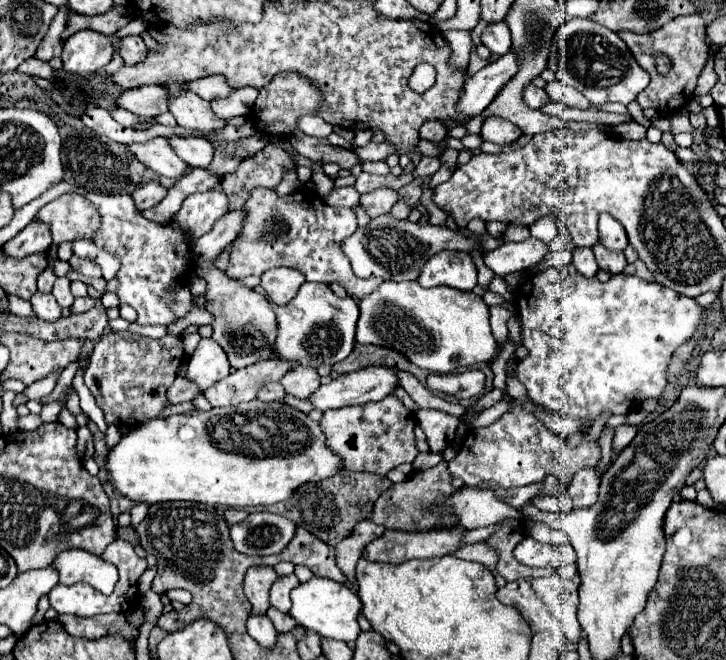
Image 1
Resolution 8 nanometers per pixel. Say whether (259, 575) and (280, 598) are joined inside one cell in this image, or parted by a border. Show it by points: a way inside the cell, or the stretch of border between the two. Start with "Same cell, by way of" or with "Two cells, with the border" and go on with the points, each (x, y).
Two cells, with the border (271, 607), (269, 601), (270, 588), (279, 577)

